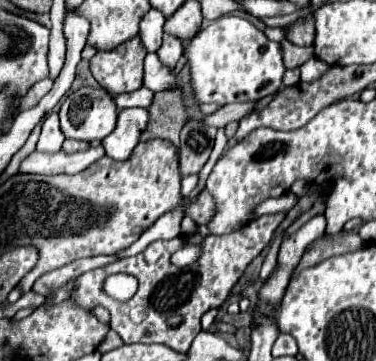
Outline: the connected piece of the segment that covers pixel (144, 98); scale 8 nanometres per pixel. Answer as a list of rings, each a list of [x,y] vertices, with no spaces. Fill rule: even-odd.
[[[142,86],[140,90],[136,90],[136,92],[132,92],[132,94],[116,96],[114,100],[116,100],[116,106],[118,106],[120,110],[124,110],[124,108],[128,108],[128,106],[130,106],[130,108],[150,108],[150,106],[152,106],[152,100],[154,100],[154,92]]]

